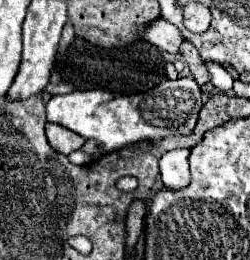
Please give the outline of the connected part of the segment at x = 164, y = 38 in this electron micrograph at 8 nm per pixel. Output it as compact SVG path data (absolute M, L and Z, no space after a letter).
M157 17L157 19L151 21L149 25L145 25L145 27L141 29L141 35L143 35L143 39L149 41L151 45L161 47L161 49L165 49L165 51L169 51L169 53L175 53L175 55L179 53L179 45L181 45L181 41L183 41L179 29L177 29L175 25L171 25L171 23L167 23L167 21L161 19L161 17Z

